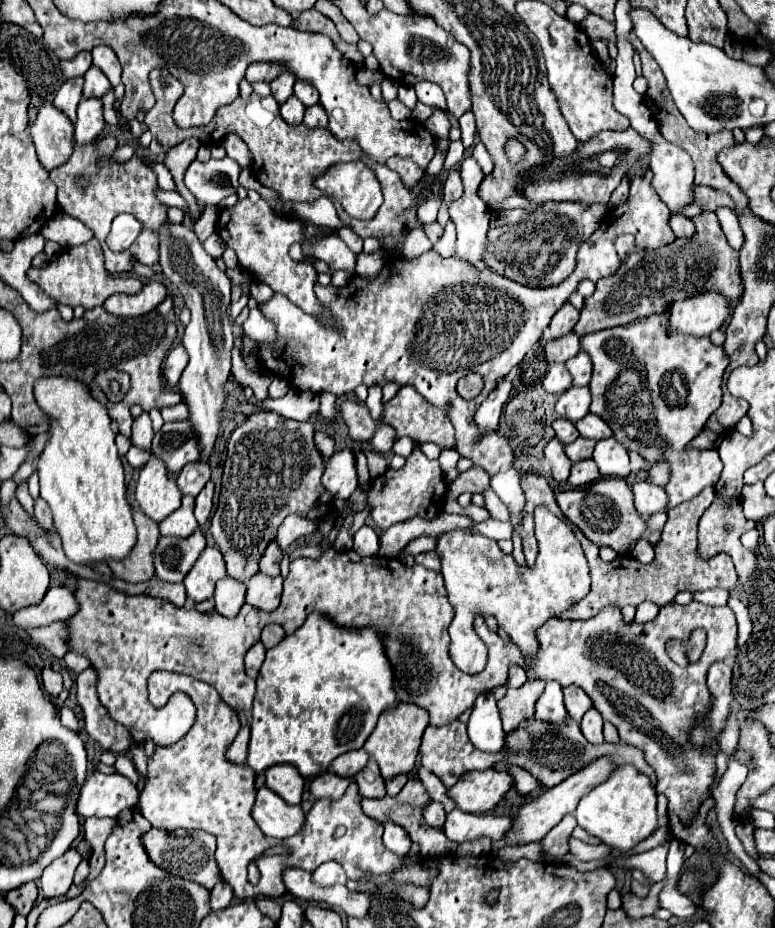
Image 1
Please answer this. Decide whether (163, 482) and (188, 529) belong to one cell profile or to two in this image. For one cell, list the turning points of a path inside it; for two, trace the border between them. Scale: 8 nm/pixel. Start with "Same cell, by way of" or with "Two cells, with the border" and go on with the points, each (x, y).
Two cells, with the border (159, 524), (166, 517), (168, 517), (168, 515), (174, 513), (176, 509), (179, 509), (179, 506), (181, 506), (181, 500), (183, 496)

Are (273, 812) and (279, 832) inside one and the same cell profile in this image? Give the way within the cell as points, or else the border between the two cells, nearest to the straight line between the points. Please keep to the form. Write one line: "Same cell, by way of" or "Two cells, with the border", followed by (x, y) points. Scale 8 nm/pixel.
Same cell, by way of (278, 822)

